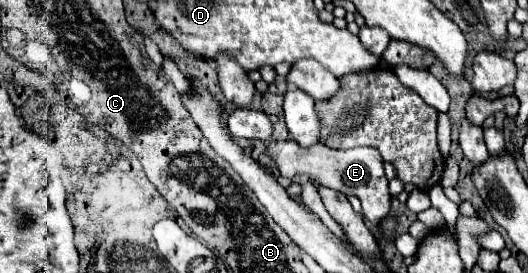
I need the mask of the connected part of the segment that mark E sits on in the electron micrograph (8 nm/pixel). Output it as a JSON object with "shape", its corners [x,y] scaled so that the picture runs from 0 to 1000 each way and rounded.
{"shape":[[[544,509],[544,516],[506,524],[498,568],[525,612],[532,648],[574,656],[574,663],[585,656],[585,663],[616,678],[631,700],[680,722],[680,736],[688,751],[688,802],[699,832],[718,832],[718,817],[737,780],[741,714],[737,714],[737,692],[733,692],[729,634],[725,634],[725,590],[714,568],[714,553],[703,546],[703,538],[676,538],[676,546],[638,553],[638,546],[627,546],[612,524],[600,524],[585,546],[574,546],[559,516]]]}

